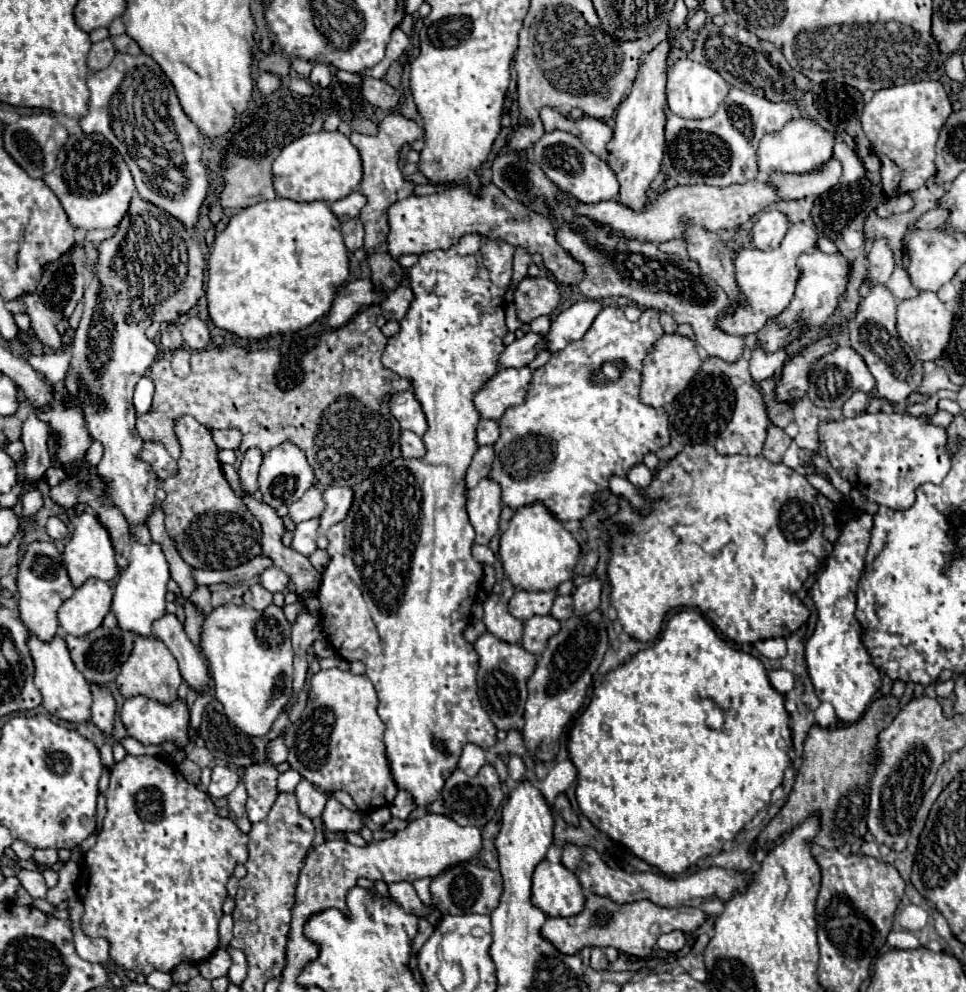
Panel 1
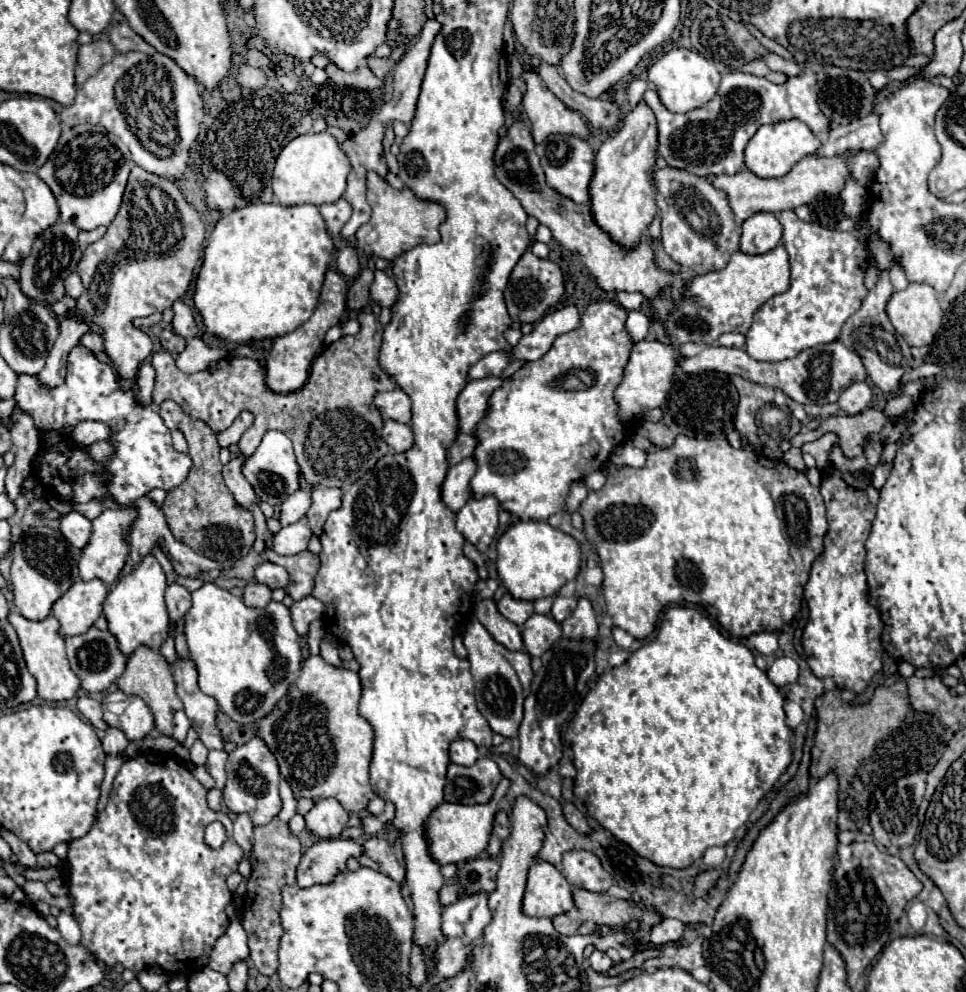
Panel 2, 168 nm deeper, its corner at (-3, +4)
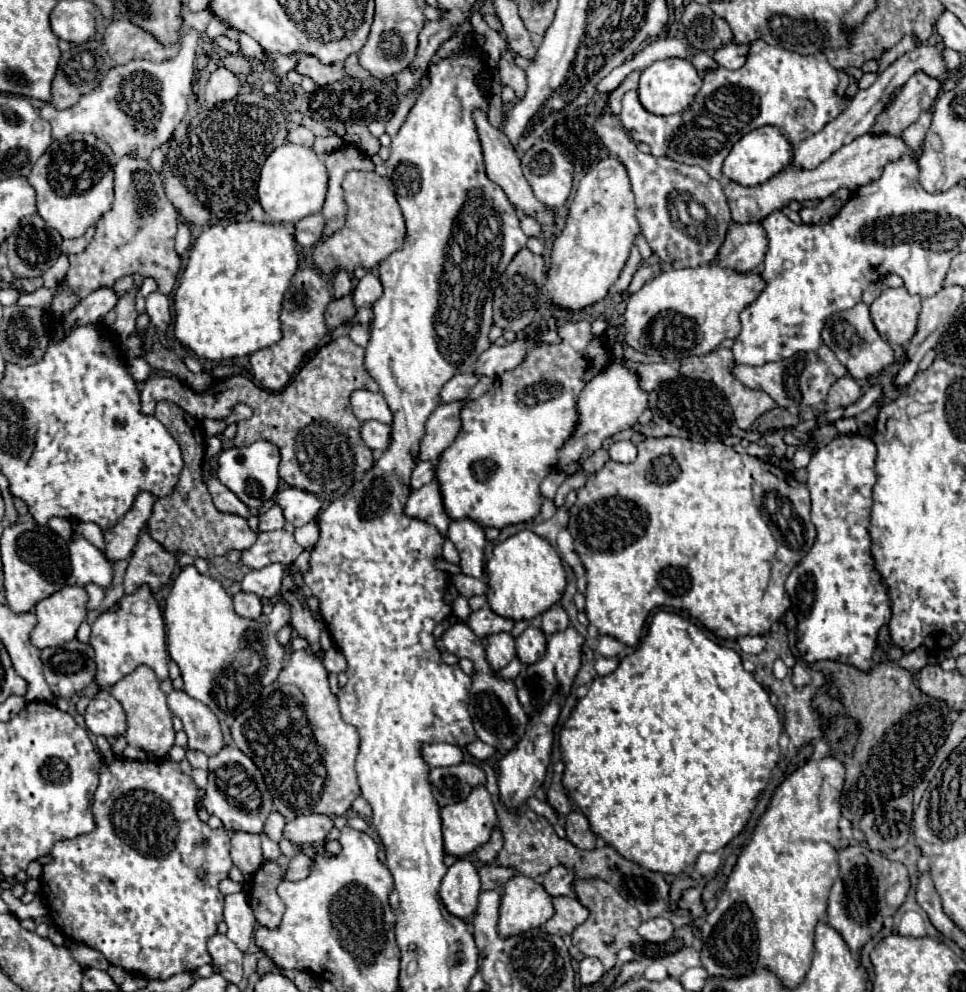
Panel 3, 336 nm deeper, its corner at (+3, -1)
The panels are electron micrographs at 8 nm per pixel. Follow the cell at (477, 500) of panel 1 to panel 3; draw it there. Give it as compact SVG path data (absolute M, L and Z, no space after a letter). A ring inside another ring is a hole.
M472 518L452 520L446 536L456 544L458 552L460 552L462 574L480 578L484 572L484 562L482 562L484 546L486 546L484 528L478 522L474 522Z

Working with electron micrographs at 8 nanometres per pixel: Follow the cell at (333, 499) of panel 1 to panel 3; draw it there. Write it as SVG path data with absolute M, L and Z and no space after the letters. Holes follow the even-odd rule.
M284 488L276 494L278 506L284 510L286 522L294 526L304 526L306 522L316 520L322 500L318 500L314 494L306 494L306 490L298 488Z

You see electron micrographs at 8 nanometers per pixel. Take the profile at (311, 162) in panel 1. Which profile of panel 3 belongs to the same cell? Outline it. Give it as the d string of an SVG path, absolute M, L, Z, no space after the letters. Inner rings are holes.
M282 144L262 166L258 182L258 198L264 212L276 222L298 222L310 214L318 214L326 202L328 174L322 158L306 146Z

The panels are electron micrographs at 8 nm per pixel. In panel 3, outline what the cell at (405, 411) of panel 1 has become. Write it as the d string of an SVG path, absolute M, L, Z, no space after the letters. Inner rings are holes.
M356 390L350 400L352 400L352 410L360 422L378 420L382 424L392 424L392 412L380 392Z

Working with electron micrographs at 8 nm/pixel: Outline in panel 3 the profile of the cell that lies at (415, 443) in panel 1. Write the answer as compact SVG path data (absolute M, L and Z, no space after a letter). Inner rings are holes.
M368 420L362 424L362 438L374 452L386 452L390 446L390 426Z

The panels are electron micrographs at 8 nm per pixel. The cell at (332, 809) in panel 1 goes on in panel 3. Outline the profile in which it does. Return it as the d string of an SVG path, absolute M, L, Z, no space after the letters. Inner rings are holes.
M302 814L296 816L294 820L290 820L284 828L284 836L292 842L292 844L314 844L314 842L322 842L326 840L328 832L334 828L334 822L330 816L326 814Z

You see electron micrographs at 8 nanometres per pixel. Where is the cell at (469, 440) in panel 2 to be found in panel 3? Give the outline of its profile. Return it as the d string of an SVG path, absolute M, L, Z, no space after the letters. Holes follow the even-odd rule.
M432 460L432 462L420 462L416 466L416 470L412 472L412 490L418 490L422 488L424 484L432 482L436 478L436 466L438 466L438 460Z

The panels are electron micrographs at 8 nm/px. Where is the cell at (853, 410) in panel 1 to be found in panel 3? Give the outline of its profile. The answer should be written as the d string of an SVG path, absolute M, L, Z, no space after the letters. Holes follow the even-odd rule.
M844 376L840 380L836 380L828 392L828 398L826 398L826 406L828 410L834 410L834 408L848 408L852 406L858 398L862 396L862 390L858 386L858 382L850 376Z

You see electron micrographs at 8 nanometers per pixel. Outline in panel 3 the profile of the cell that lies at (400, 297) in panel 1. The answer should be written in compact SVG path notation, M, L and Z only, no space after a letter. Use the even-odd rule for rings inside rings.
M368 272L356 286L354 290L354 304L356 308L370 308L374 306L374 302L382 296L382 284L380 278L374 276L372 272Z

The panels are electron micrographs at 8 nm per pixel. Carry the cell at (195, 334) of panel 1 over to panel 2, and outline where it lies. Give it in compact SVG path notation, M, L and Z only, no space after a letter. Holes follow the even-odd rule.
M174 301L172 303L172 311L174 311L174 317L172 317L172 327L178 335L182 335L184 339L192 339L196 337L198 329L196 329L196 321L194 321L194 315L192 315L192 309L184 303L184 301Z

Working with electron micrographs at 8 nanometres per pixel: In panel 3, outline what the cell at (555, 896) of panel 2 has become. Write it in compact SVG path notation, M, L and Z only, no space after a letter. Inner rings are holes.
M516 874L504 884L498 930L502 936L516 936L540 928L554 916L552 896L530 876Z

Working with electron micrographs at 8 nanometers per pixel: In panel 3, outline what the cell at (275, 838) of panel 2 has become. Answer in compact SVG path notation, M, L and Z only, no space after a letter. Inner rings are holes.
M262 860L260 868L252 874L246 886L246 896L254 910L256 922L270 930L280 926L284 914L284 902L276 894L276 886L282 880L284 880L284 872L278 866L278 862Z

